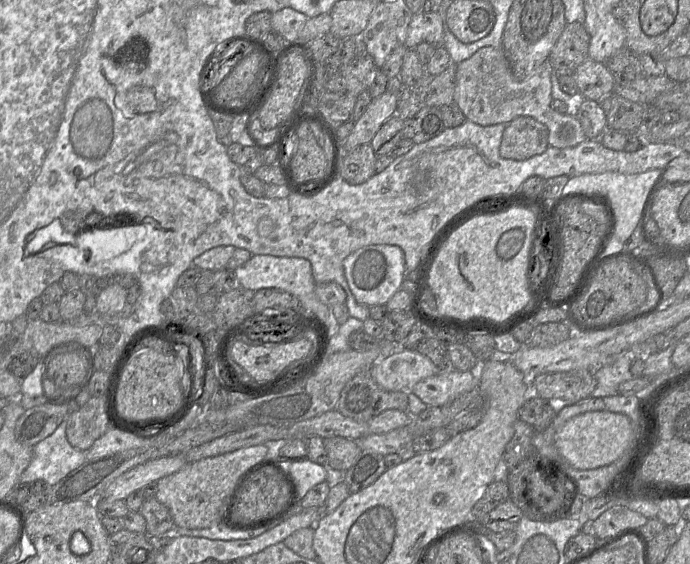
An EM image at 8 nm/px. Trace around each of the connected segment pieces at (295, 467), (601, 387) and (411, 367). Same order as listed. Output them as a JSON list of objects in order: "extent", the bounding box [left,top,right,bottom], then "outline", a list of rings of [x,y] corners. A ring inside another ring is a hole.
[{"extent":[279,458,327,500],"outline":[[[307,458],[285,460],[279,463],[291,477],[295,488],[295,496],[299,500],[311,488],[327,479],[327,464],[320,465]]]},{"extent":[590,355,636,397],"outline":[[[619,355],[594,373],[596,388],[590,397],[607,397],[618,394],[619,386],[636,378],[631,373],[631,356]]]},{"extent":[372,349,439,391],"outline":[[[416,349],[395,350],[372,367],[375,382],[388,391],[410,391],[419,381],[439,373],[433,362]]]}]

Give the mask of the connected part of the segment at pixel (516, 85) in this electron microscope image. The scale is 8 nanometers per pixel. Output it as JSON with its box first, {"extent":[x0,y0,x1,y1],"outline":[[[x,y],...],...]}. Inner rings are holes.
{"extent":[454,47,587,147],"outline":[[[484,47],[457,64],[454,103],[467,120],[480,126],[510,123],[520,116],[531,117],[548,129],[550,147],[574,147],[587,140],[587,137],[579,120],[573,115],[573,107],[570,113],[565,114],[551,108],[552,71],[550,63],[546,60],[528,77],[518,78],[501,48]]]}

